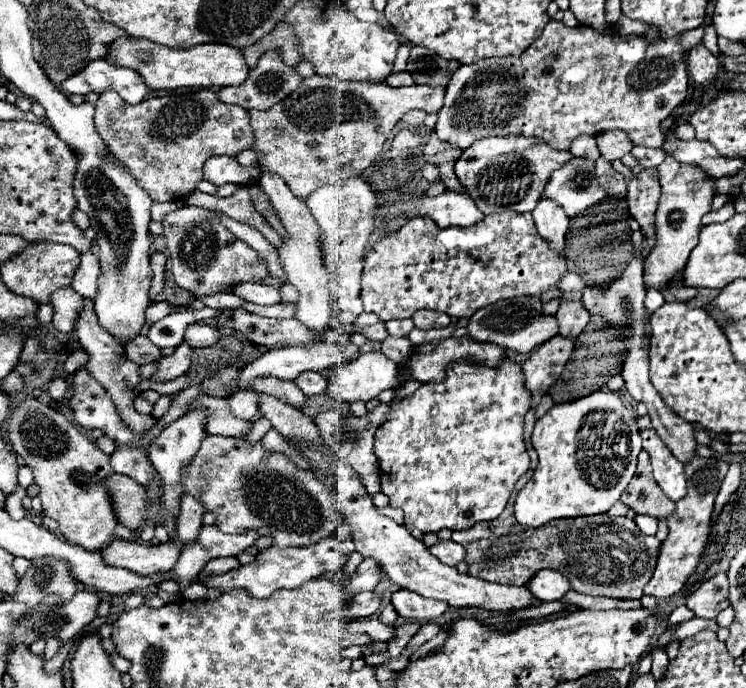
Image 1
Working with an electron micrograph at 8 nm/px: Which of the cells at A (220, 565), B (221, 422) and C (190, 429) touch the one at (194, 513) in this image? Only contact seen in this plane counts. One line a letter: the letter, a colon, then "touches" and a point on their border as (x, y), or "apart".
A: apart
B: apart
C: touches (179, 505)

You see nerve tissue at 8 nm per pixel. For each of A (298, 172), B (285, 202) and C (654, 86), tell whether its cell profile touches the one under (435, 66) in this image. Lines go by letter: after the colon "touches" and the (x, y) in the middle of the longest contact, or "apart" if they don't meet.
A: touches (429, 85)
B: apart
C: touches (452, 76)

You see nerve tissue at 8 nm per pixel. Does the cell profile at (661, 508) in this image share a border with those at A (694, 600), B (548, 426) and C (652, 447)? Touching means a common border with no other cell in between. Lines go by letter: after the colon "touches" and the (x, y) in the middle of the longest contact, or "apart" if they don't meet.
A: apart
B: touches (632, 476)
C: touches (655, 479)

